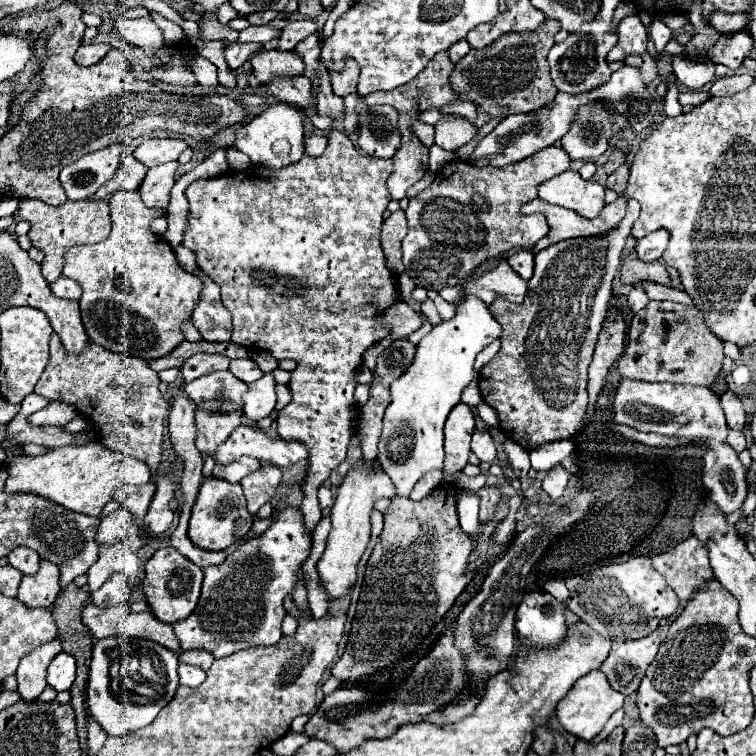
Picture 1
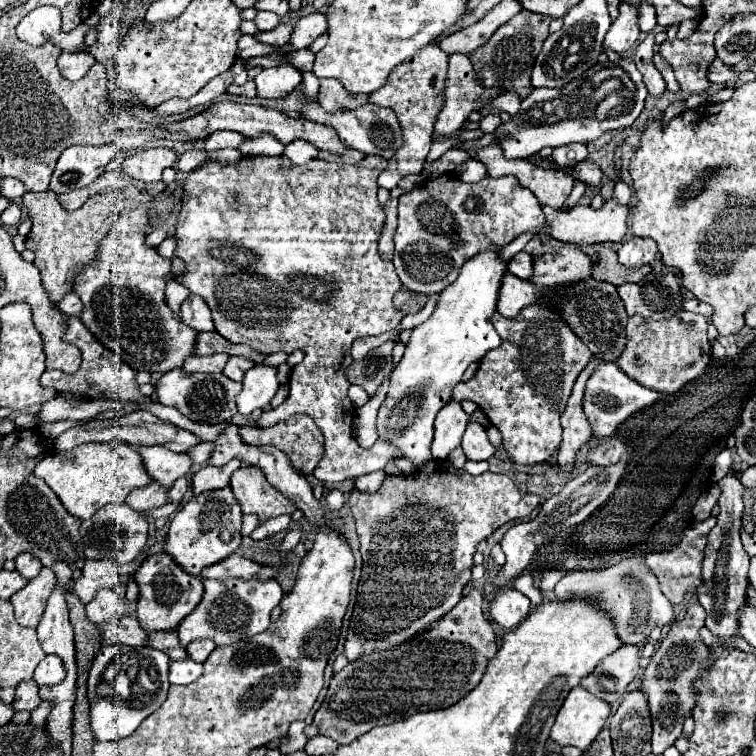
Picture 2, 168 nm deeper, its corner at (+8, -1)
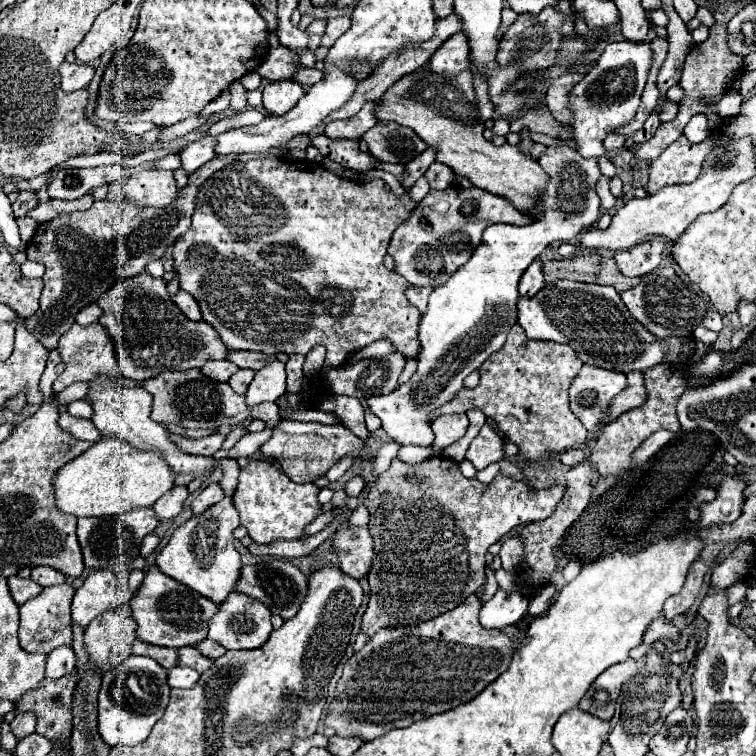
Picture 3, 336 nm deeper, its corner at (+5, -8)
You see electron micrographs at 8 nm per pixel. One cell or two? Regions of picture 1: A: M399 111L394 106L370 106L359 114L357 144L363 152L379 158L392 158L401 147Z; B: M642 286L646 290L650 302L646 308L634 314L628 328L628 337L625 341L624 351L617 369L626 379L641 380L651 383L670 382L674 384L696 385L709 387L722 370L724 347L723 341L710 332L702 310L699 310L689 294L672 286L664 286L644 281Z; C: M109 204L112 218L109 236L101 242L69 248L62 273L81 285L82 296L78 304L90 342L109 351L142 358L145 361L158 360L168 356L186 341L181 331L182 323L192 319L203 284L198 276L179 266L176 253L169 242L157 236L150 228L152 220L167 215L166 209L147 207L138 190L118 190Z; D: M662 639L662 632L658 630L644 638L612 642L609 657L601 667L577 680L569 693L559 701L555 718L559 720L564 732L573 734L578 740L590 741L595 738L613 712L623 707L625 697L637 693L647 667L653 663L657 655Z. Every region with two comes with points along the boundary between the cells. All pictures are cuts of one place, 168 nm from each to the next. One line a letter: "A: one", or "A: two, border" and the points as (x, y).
A: one
B: two, border (650, 300), (671, 300), (693, 305)
C: one
D: two, border (597, 669), (604, 674), (608, 683), (615, 690), (625, 696)

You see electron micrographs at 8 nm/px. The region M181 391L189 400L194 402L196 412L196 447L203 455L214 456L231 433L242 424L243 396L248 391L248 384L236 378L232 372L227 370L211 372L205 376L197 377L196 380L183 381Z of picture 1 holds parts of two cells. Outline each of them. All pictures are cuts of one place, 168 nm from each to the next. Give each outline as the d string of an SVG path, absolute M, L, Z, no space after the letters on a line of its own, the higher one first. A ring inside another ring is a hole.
M227 369L205 374L196 380L183 381L180 389L194 402L196 410L227 414L242 409L248 384Z
M242 409L235 412L221 414L196 410L196 447L203 455L214 456L231 433L242 424L244 412Z

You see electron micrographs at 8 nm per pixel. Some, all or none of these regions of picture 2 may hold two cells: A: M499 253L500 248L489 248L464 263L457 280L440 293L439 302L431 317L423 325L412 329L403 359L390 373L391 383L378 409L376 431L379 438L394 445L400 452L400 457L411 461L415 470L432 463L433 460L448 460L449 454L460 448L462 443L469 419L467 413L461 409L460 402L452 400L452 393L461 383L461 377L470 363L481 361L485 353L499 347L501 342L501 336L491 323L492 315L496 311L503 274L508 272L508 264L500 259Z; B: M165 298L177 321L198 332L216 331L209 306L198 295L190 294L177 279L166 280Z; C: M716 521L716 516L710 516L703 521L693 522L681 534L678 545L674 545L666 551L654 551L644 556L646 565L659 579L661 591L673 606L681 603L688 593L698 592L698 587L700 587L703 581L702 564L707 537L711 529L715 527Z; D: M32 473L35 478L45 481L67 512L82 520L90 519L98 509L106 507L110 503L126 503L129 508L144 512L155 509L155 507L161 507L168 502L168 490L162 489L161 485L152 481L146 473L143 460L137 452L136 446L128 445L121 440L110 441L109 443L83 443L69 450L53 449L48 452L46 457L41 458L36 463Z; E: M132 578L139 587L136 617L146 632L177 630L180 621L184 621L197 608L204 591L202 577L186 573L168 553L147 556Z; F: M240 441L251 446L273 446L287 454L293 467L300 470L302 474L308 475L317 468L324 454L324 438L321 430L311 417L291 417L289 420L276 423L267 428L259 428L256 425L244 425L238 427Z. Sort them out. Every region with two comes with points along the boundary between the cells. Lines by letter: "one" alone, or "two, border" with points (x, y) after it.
A: two, border (452, 400), (435, 416), (433, 421), (430, 452), (434, 459)
B: two, border (190, 294), (180, 305), (182, 322)
C: one
D: two, border (152, 482), (134, 488), (127, 495), (124, 502)
E: one
F: one

